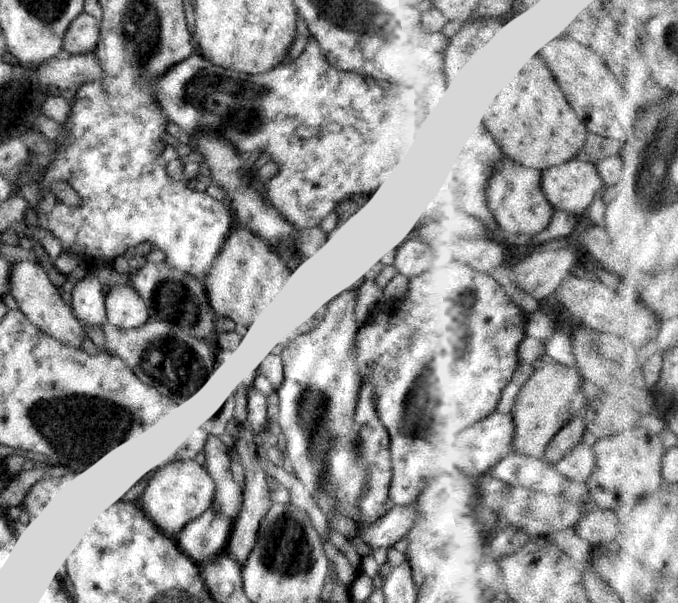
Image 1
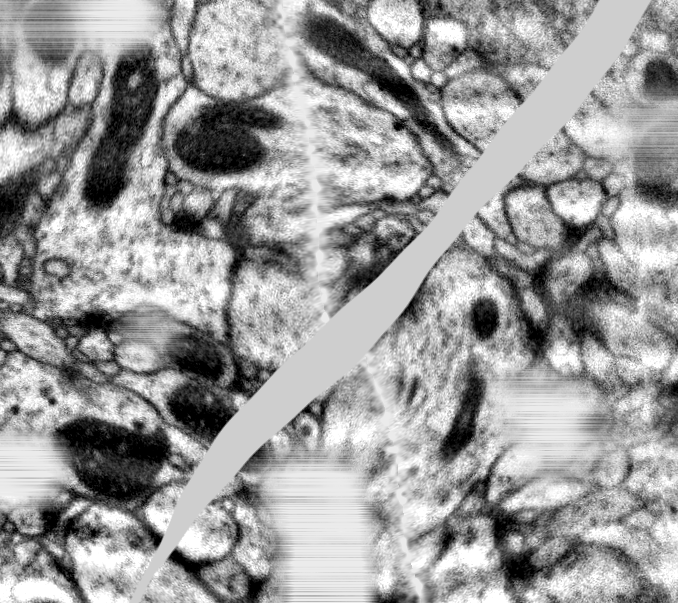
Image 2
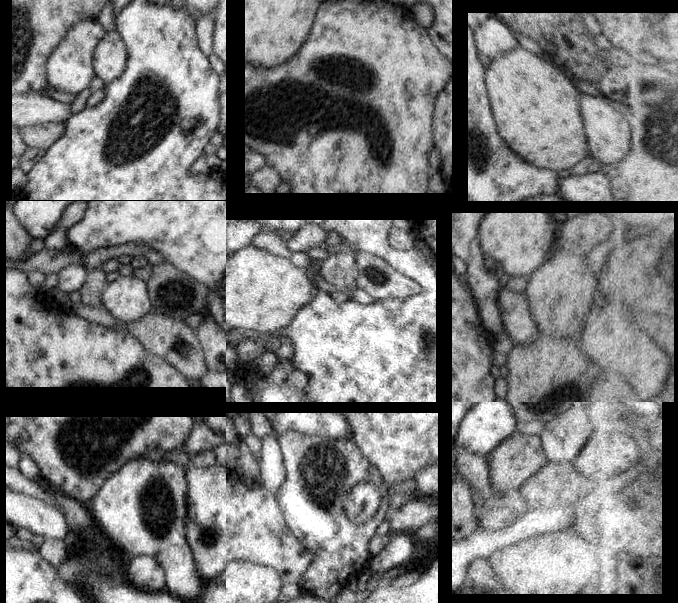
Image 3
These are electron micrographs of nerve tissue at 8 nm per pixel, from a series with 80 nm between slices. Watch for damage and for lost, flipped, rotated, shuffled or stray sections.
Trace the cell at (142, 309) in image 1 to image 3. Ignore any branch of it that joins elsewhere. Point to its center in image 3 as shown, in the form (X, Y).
(128, 299)

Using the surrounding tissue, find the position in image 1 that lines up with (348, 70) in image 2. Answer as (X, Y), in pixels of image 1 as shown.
(366, 42)

